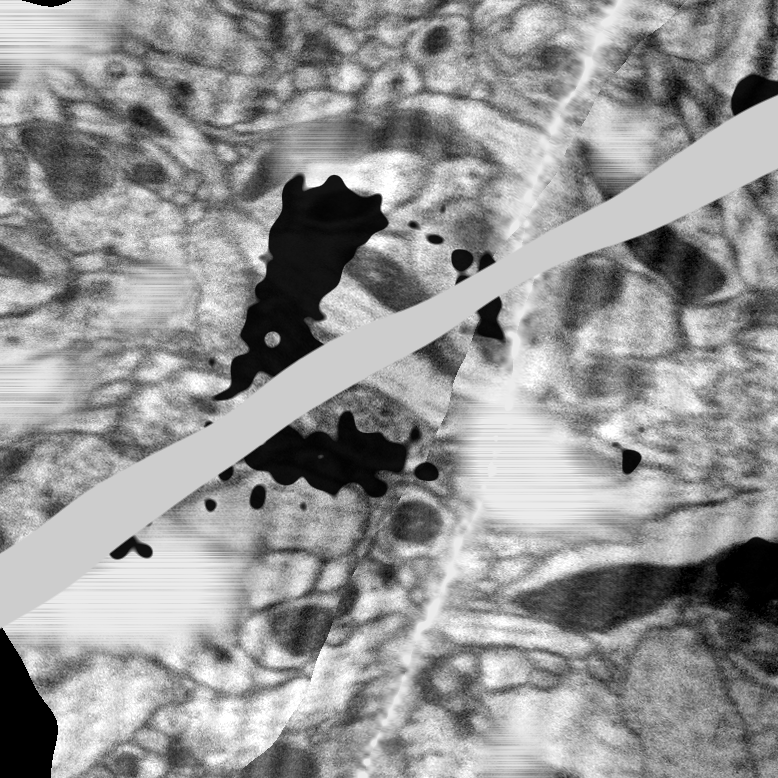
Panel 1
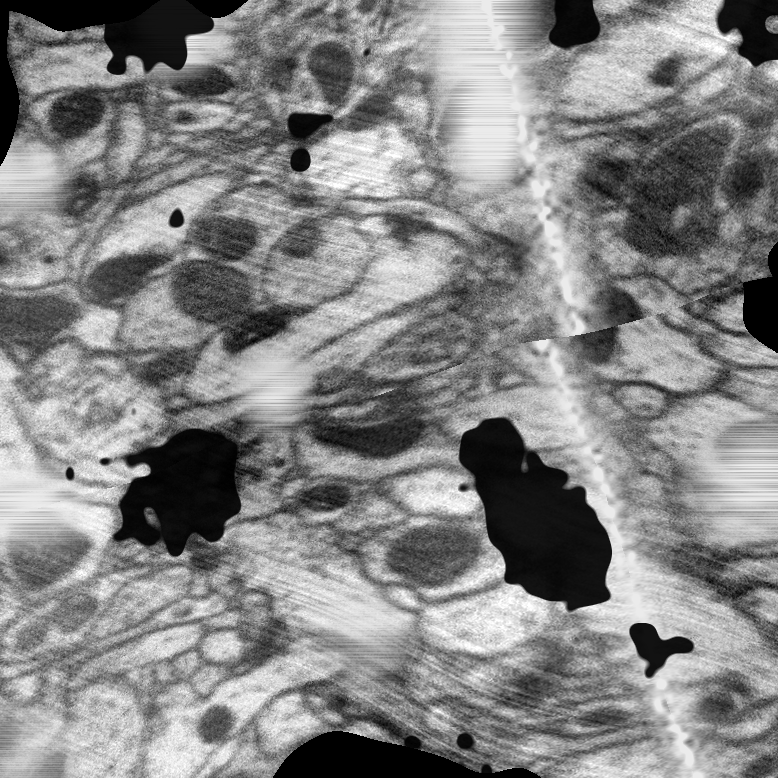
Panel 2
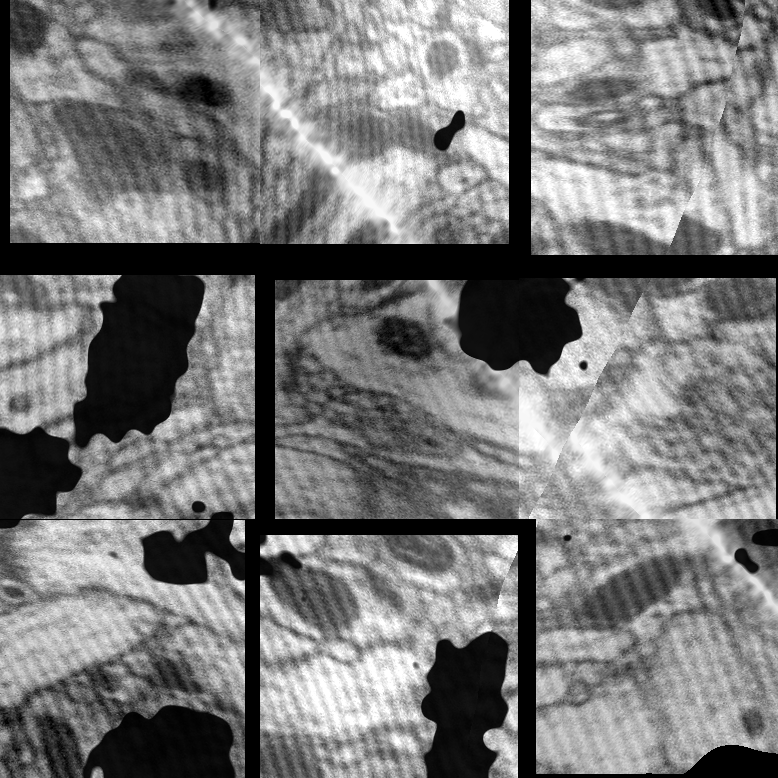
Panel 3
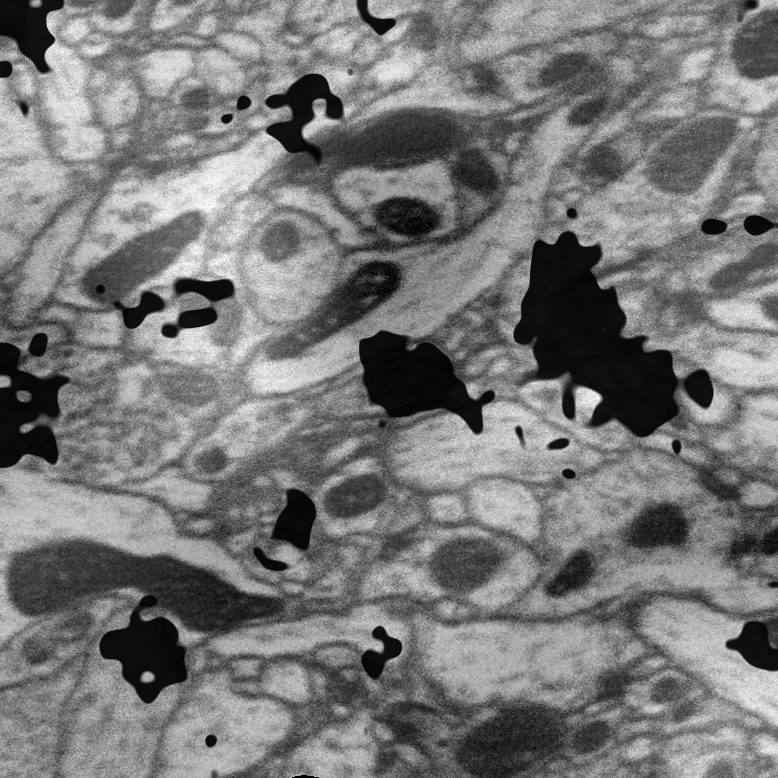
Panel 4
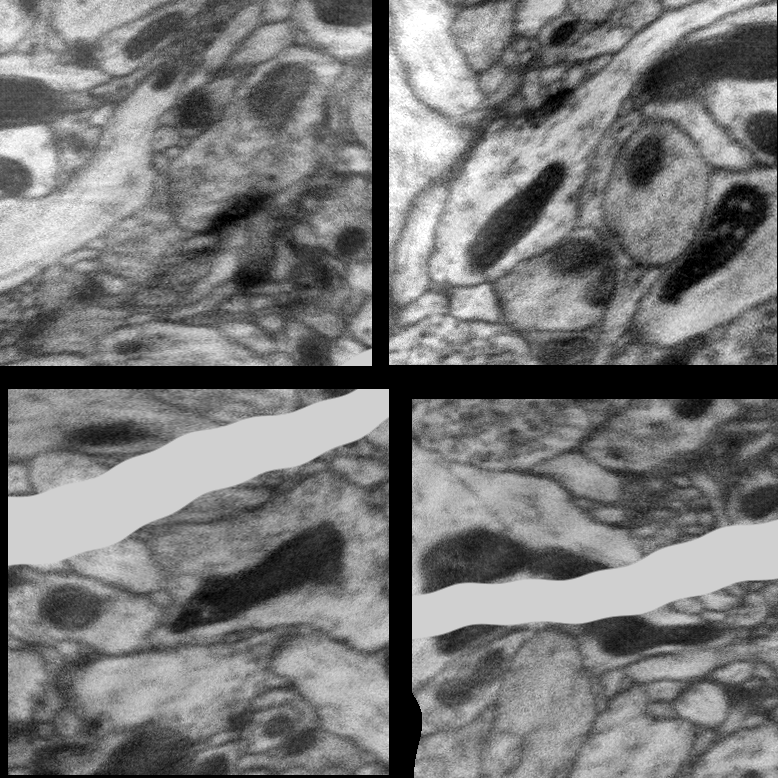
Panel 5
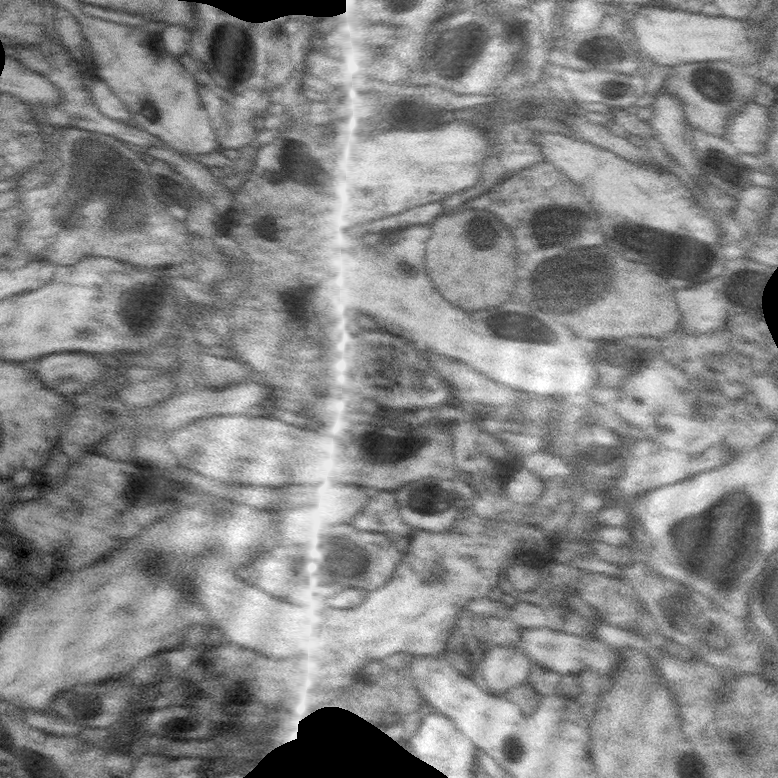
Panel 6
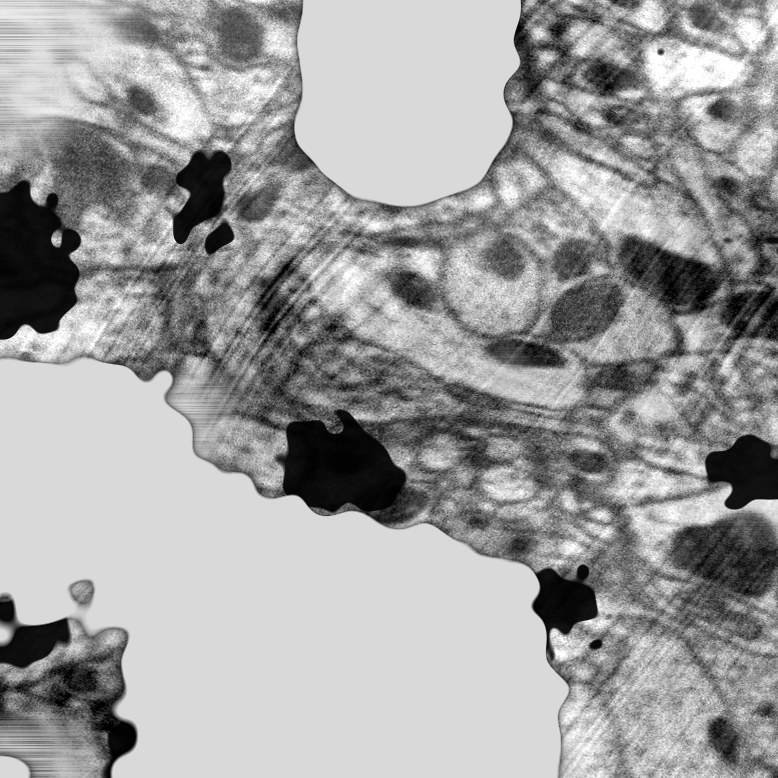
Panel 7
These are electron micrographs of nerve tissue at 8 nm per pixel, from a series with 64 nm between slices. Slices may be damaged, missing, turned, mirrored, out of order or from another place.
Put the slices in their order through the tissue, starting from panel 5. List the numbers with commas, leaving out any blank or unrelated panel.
5, 4, 1, 3, 7, 6, 2

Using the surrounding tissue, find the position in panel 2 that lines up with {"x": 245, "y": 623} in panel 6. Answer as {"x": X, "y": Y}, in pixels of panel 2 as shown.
{"x": 522, "y": 615}

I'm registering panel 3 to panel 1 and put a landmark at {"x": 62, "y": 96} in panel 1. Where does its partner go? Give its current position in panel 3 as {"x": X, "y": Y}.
{"x": 96, "y": 70}

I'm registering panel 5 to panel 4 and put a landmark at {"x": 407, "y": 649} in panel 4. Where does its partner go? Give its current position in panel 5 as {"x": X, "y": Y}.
{"x": 38, "y": 692}

